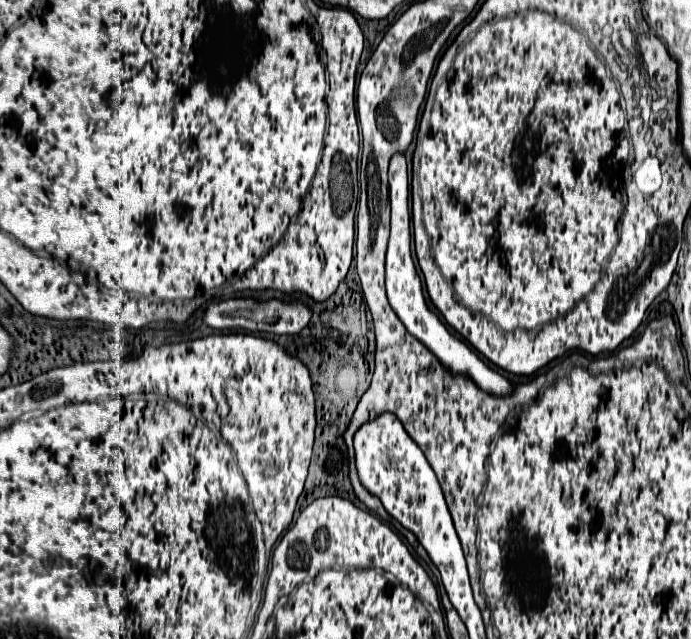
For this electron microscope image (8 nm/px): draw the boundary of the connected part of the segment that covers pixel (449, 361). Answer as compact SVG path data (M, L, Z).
M397 153L391 159L389 165L389 195L391 195L391 239L387 247L387 297L397 313L397 317L403 321L407 331L417 337L427 349L451 371L451 373L463 373L469 375L479 387L493 395L509 395L513 391L513 385L493 369L489 369L471 349L467 343L463 343L459 337L455 337L439 319L437 313L433 313L427 307L421 277L417 273L417 267L411 257L411 215L409 215L409 177L407 177L407 163L401 153Z

